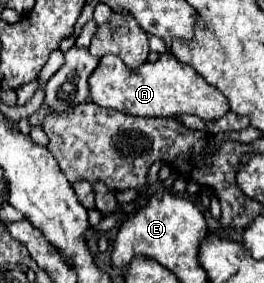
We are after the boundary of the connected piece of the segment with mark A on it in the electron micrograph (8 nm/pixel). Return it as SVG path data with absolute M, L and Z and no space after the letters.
M164 53L156 63L144 63L136 69L126 67L118 55L106 55L90 75L88 89L92 103L138 117L176 117L190 113L204 121L216 121L230 111L226 97L208 85L190 65L174 59L172 53Z

